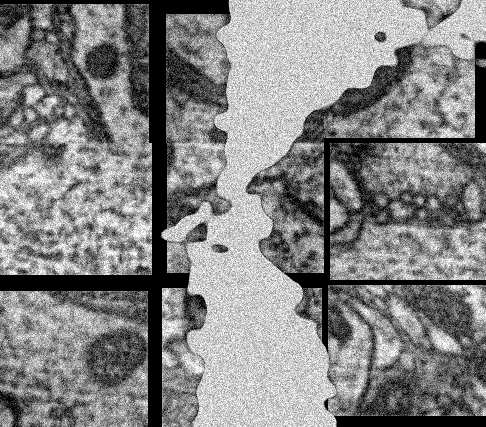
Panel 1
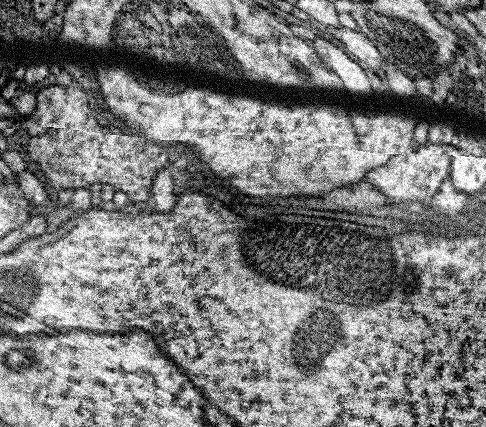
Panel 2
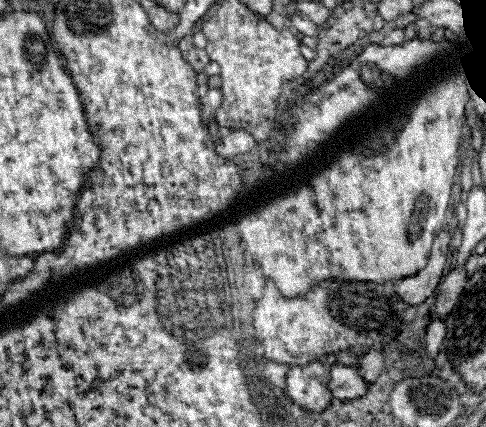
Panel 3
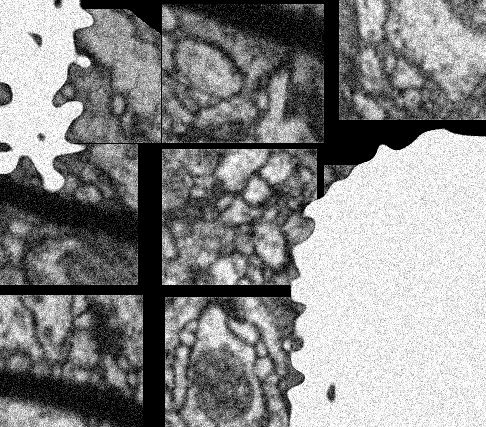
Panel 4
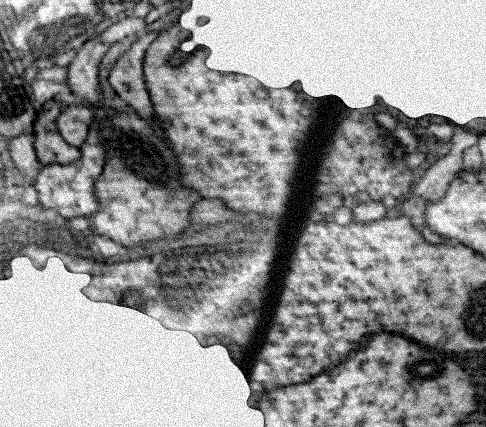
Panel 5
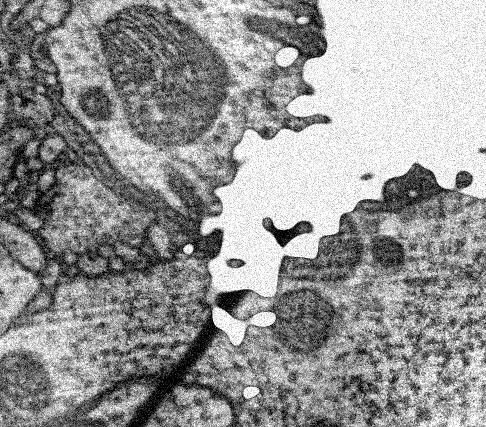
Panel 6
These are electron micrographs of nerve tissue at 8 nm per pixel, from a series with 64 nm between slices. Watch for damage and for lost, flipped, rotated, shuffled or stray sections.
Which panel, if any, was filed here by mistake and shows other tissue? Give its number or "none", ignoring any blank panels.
4

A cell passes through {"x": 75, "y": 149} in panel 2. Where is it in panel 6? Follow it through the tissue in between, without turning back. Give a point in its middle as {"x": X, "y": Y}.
{"x": 79, "y": 212}

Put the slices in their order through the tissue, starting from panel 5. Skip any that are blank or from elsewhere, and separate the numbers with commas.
5, 6, 1, 3, 2

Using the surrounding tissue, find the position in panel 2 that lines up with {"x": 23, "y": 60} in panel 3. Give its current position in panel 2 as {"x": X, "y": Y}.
{"x": 31, "y": 375}

